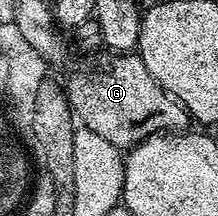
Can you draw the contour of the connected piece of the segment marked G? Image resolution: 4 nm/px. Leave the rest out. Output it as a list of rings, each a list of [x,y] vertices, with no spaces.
[[[134,53],[114,55],[111,63],[103,70],[85,70],[72,76],[71,83],[66,83],[65,89],[71,99],[72,111],[86,129],[97,132],[109,144],[119,147],[120,151],[130,151],[132,146],[138,146],[154,134],[168,132],[183,132],[188,129],[189,115],[182,104],[153,80],[152,74],[139,56]]]

